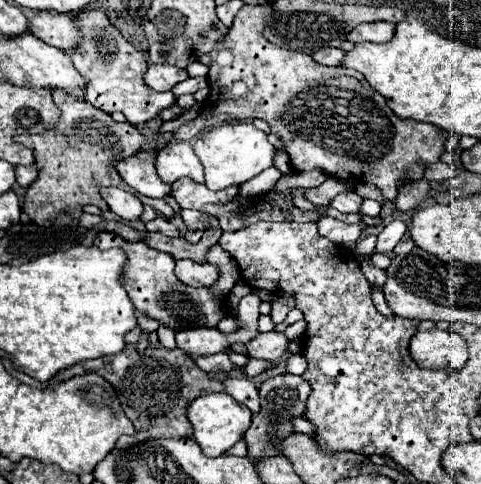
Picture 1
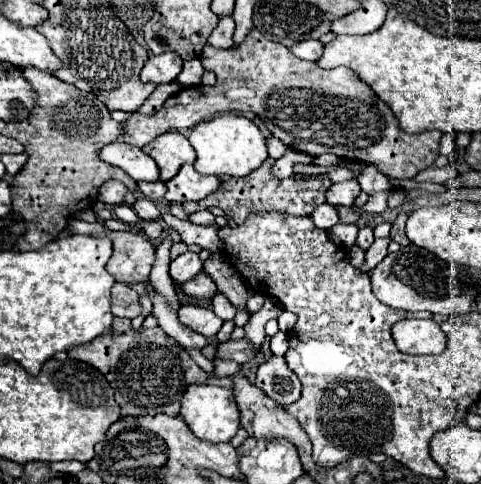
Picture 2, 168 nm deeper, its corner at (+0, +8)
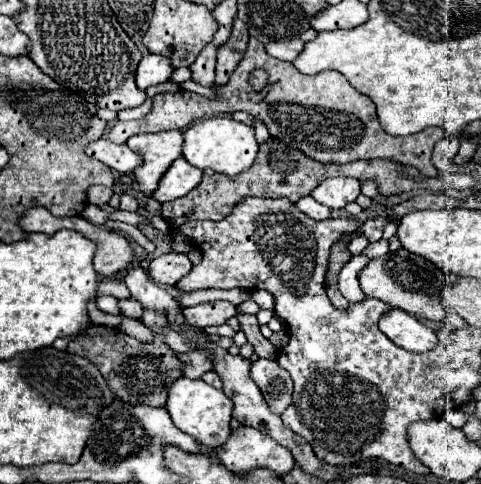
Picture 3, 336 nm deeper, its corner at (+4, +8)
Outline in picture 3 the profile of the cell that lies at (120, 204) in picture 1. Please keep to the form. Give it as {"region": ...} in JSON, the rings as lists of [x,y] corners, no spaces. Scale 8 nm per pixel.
{"region":[[[92,186],[92,188],[88,188],[86,196],[88,196],[88,204],[104,206],[104,204],[110,200],[110,196],[112,196],[112,188],[106,188],[106,186]]]}

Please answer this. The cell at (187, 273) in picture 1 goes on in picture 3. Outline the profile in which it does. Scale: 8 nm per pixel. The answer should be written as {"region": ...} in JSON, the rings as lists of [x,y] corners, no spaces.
{"region":[[[162,254],[156,256],[148,266],[148,276],[162,286],[174,286],[182,276],[186,276],[192,268],[192,262],[184,254]]]}

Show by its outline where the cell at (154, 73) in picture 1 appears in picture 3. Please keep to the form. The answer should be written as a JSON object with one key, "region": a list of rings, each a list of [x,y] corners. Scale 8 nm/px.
{"region":[[[148,54],[140,60],[136,70],[136,84],[140,90],[146,90],[148,86],[156,86],[166,82],[172,76],[174,68],[168,58],[158,54]]]}

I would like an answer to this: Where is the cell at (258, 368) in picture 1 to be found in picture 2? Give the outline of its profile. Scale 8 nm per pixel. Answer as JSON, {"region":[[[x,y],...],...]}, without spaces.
{"region":[[[216,360],[214,362],[214,374],[216,376],[232,376],[232,374],[236,374],[236,372],[242,372],[242,364],[236,364],[234,360]]]}

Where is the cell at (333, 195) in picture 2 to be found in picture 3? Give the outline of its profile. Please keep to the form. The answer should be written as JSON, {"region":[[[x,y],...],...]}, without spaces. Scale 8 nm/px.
{"region":[[[328,178],[318,184],[314,198],[328,208],[344,208],[360,194],[360,182],[356,178]]]}

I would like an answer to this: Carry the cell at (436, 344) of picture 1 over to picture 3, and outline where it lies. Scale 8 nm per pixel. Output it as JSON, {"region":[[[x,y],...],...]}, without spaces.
{"region":[[[390,308],[378,320],[378,328],[396,346],[406,348],[410,352],[428,352],[438,344],[438,336],[432,328],[428,328],[418,318],[404,314],[402,310],[396,308]]]}

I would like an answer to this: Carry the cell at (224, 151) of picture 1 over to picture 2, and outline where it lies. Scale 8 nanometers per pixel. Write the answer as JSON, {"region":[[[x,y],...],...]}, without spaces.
{"region":[[[222,114],[208,122],[200,122],[198,126],[194,126],[188,140],[198,156],[194,168],[204,176],[246,176],[252,170],[260,168],[268,158],[266,138],[260,134],[258,126],[250,118],[238,114]]]}

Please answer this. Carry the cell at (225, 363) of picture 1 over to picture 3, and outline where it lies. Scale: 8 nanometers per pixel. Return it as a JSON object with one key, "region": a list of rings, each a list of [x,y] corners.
{"region":[[[142,266],[128,268],[124,282],[126,282],[132,298],[136,298],[144,308],[154,308],[154,310],[164,312],[168,322],[172,326],[176,326],[176,318],[180,312],[178,302],[160,284],[152,282]]]}

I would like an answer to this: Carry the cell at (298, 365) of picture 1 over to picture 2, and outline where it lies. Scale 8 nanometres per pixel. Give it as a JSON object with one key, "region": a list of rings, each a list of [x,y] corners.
{"region":[[[278,332],[276,336],[270,338],[270,348],[272,348],[272,354],[274,356],[286,356],[288,352],[288,338],[284,332]]]}

